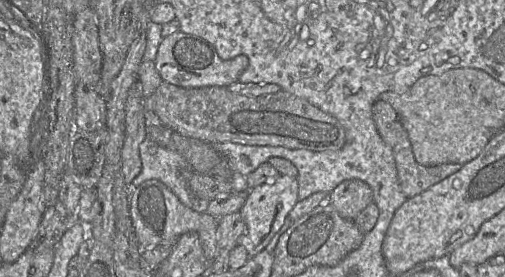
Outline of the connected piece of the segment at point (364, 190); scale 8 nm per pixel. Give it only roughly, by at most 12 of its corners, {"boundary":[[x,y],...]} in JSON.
{"boundary":[[345,180],[329,193],[330,203],[354,220],[373,201],[370,186]]}

